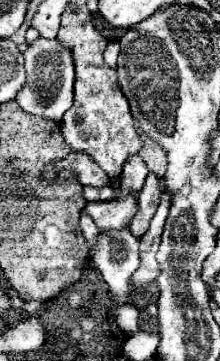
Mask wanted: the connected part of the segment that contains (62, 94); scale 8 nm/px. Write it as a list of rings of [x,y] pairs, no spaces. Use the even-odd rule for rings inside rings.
[[[38,38],[26,46],[22,52],[26,58],[26,84],[22,86],[16,102],[22,110],[34,112],[36,116],[44,116],[48,120],[60,122],[66,110],[72,106],[74,100],[74,64],[72,64],[72,50],[68,50],[62,42]]]

